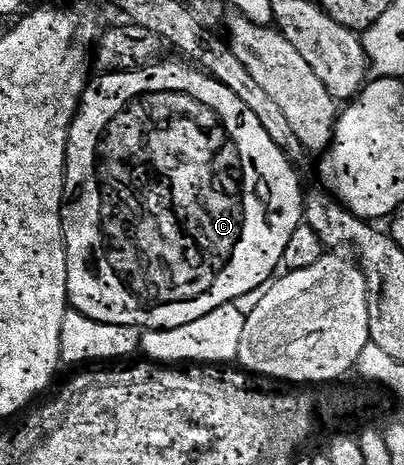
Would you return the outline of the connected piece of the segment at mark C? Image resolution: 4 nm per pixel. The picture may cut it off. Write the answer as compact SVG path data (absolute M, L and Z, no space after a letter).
M161 58L131 72L106 72L97 75L97 80L96 77L89 79L80 99L80 110L70 126L64 167L64 209L60 211L68 271L68 302L75 311L99 324L165 332L198 322L198 318L218 310L218 306L236 304L251 292L259 293L277 275L276 267L279 269L283 265L286 244L304 219L306 191L300 185L297 165L276 145L274 138L266 134L254 110L250 110L234 90L222 86L222 82L207 72L183 59L175 59Z

